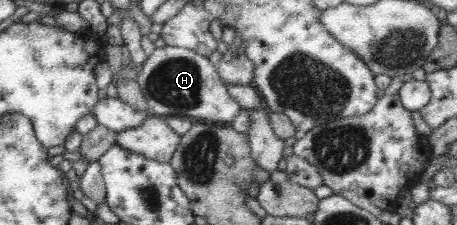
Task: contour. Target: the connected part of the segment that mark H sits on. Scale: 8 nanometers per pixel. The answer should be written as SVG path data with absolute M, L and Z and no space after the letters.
M167 44L158 47L138 69L136 82L147 101L147 113L150 115L187 117L208 124L230 124L242 109L229 95L216 66L208 57L189 48Z

